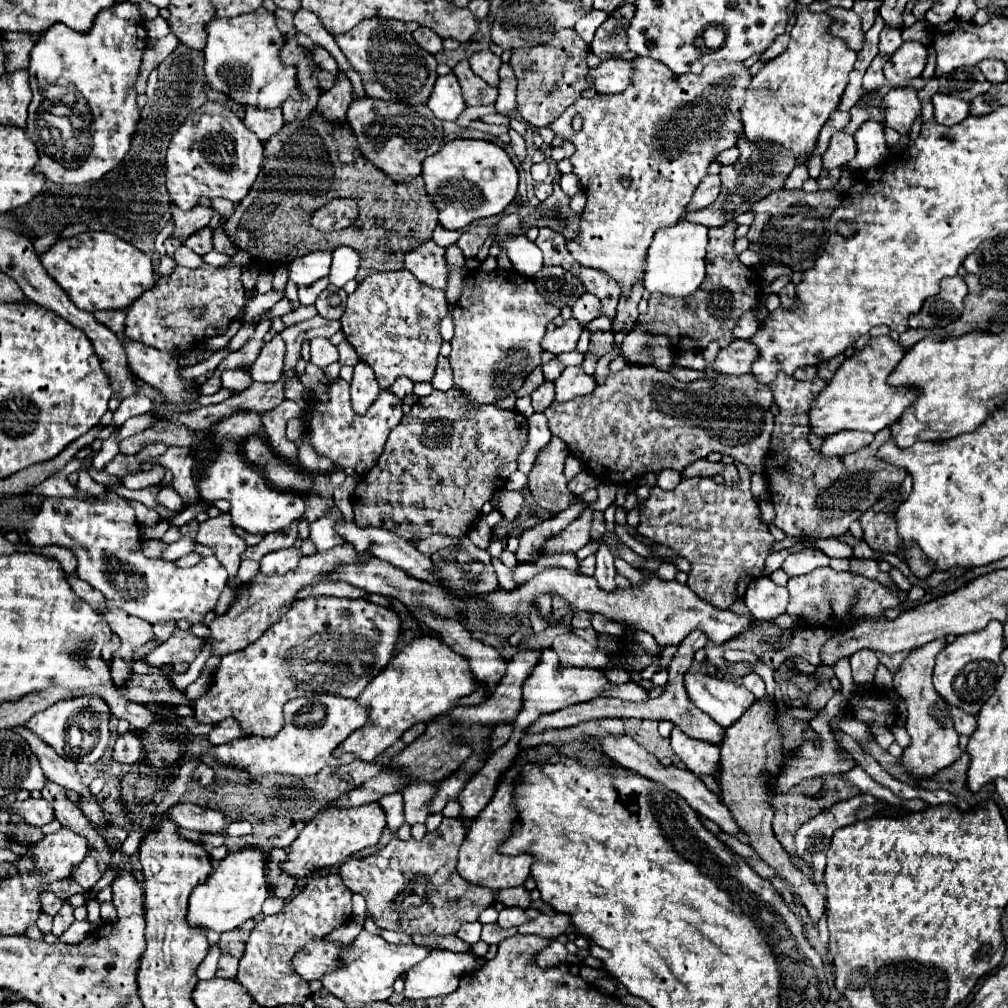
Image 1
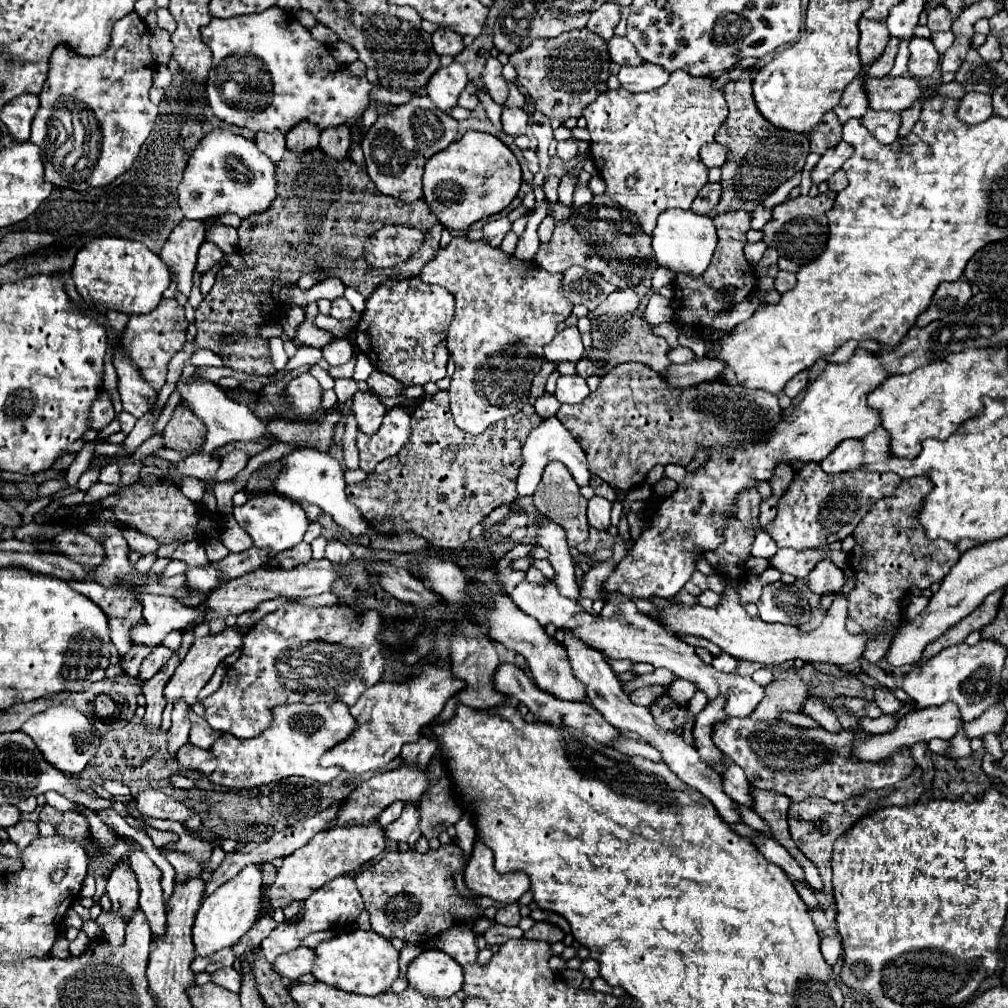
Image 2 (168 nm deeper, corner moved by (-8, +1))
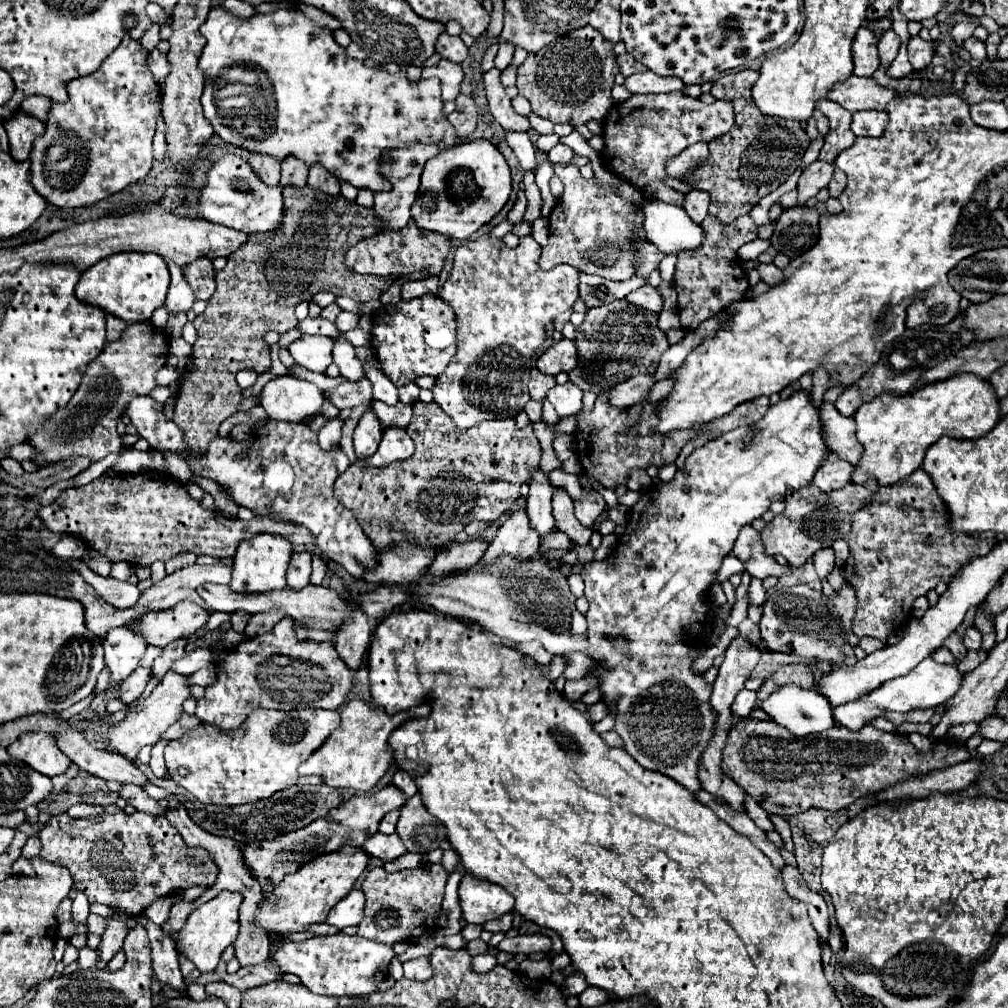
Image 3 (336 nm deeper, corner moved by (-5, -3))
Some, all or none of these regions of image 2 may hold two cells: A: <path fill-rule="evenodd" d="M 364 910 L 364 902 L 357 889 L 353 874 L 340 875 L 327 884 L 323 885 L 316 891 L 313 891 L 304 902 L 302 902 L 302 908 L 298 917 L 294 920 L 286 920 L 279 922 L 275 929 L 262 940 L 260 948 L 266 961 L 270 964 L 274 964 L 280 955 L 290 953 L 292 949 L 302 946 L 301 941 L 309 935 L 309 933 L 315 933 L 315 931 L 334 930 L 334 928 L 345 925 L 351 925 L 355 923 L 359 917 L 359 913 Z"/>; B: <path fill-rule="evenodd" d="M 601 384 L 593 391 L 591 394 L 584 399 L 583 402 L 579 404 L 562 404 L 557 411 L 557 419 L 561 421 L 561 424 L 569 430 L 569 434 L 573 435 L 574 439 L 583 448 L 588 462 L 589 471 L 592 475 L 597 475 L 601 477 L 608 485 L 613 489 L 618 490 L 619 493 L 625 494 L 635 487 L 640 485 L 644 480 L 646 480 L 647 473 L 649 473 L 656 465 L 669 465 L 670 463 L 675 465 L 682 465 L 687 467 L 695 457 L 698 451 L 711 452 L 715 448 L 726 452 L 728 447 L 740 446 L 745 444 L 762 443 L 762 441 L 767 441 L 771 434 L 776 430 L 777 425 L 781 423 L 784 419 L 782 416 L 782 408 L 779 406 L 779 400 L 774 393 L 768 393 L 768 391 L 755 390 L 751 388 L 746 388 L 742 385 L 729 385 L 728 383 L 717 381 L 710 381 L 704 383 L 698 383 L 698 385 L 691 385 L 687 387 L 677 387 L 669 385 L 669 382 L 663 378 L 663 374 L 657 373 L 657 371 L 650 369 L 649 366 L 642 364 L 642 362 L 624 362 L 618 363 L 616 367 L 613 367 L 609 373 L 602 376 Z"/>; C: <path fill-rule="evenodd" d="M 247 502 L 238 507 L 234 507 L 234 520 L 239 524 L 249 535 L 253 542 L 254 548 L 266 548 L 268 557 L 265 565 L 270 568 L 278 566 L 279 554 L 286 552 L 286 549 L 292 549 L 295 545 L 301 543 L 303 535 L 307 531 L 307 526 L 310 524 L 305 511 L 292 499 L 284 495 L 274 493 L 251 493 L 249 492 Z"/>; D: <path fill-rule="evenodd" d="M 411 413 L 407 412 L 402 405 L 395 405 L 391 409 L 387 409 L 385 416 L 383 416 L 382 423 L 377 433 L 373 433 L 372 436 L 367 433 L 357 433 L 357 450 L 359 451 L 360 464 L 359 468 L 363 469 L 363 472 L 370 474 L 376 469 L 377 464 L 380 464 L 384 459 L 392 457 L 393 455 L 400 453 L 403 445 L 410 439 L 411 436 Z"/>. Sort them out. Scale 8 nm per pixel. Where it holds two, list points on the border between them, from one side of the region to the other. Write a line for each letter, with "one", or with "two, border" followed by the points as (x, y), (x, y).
A: one
B: one
C: one
D: one

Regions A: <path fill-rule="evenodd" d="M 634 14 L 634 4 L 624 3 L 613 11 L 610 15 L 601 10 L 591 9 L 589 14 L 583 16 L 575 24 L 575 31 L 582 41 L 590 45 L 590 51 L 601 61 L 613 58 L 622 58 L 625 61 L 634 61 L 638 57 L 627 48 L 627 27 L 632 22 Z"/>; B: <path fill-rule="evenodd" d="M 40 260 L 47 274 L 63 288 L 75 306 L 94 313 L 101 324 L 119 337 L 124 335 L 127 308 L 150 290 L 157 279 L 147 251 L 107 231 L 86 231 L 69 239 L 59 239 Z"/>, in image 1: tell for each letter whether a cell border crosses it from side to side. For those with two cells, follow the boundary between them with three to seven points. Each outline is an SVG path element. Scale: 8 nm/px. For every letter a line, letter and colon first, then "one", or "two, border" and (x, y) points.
A: two, border (609, 15), (598, 26), (590, 45)
B: two, border (125, 311), (122, 309), (105, 309), (97, 310), (94, 313)

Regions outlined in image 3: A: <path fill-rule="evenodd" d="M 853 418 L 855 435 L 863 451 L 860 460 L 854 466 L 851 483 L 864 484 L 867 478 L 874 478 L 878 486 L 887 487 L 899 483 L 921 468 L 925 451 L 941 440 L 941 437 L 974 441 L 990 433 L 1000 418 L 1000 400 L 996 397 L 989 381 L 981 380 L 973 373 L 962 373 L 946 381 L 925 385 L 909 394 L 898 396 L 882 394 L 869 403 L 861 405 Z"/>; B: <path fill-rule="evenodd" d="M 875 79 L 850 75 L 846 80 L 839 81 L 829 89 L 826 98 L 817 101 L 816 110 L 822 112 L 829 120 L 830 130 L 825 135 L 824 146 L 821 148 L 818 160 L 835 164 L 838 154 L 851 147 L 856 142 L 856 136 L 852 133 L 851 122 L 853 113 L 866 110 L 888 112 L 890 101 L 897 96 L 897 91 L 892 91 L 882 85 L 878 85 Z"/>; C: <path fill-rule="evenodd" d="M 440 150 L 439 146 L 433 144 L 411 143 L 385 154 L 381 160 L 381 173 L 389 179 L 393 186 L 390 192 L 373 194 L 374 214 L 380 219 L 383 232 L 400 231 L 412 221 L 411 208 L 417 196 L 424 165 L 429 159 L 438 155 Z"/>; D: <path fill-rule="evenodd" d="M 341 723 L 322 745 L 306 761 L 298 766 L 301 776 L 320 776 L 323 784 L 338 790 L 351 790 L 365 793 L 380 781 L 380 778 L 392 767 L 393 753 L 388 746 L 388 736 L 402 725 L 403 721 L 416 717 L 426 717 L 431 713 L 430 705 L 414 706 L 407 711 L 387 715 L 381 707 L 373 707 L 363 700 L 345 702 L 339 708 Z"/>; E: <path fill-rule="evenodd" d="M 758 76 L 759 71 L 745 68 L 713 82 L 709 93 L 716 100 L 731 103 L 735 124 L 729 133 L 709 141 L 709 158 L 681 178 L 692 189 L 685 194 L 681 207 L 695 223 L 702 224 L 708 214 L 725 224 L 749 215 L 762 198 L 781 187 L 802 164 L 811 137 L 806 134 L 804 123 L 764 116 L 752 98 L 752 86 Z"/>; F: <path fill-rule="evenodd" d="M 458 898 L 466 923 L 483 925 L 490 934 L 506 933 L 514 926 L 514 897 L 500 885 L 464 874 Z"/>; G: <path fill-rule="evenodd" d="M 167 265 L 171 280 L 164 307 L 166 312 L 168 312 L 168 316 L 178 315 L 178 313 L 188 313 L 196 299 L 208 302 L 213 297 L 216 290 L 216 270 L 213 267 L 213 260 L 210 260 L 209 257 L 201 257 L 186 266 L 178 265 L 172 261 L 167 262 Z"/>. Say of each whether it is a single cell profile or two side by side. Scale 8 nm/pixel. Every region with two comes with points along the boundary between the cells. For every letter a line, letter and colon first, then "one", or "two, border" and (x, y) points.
A: one
B: two, border (826, 98), (837, 102), (852, 113)
C: one
D: one
E: two, border (692, 190), (703, 190), (709, 194), (708, 213)
F: two, border (512, 912), (504, 913), (483, 925)
G: two, border (183, 266), (182, 277), (189, 284), (196, 298)

